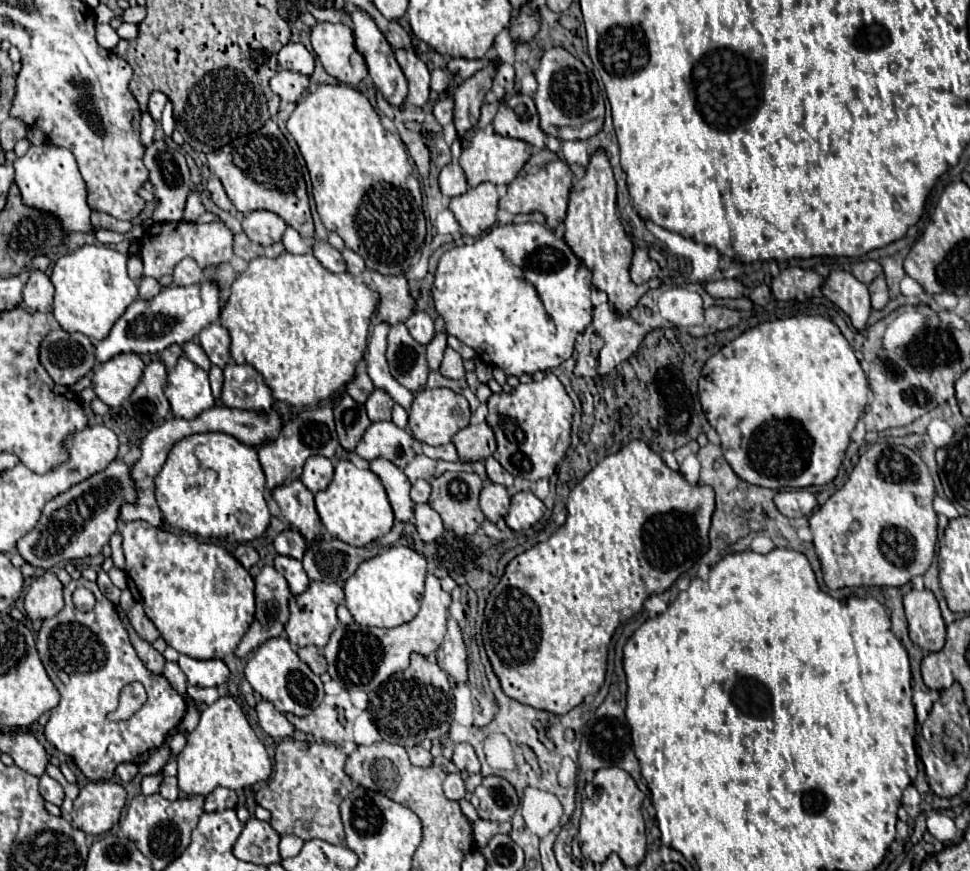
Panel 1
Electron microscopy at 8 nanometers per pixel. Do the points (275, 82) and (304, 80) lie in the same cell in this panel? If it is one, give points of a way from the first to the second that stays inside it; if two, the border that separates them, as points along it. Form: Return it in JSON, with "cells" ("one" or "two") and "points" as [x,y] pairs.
{"cells":"one","points":[[275,81]]}

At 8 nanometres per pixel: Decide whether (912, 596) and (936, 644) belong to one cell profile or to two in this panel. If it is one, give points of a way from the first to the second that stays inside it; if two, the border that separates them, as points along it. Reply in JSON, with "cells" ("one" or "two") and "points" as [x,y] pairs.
{"cells":"one","points":[[935,634]]}

